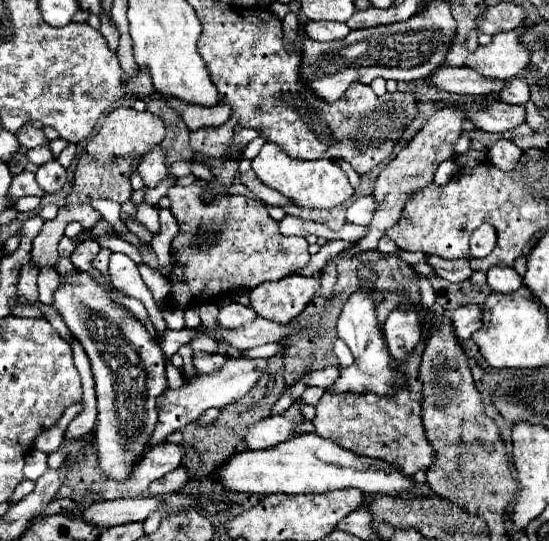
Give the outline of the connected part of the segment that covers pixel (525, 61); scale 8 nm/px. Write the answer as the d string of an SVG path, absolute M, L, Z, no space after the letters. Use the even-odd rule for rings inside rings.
M523 23L509 33L495 35L487 47L477 47L477 51L467 57L465 67L471 67L491 79L519 75L529 65L529 47L521 43L525 29L527 25Z

